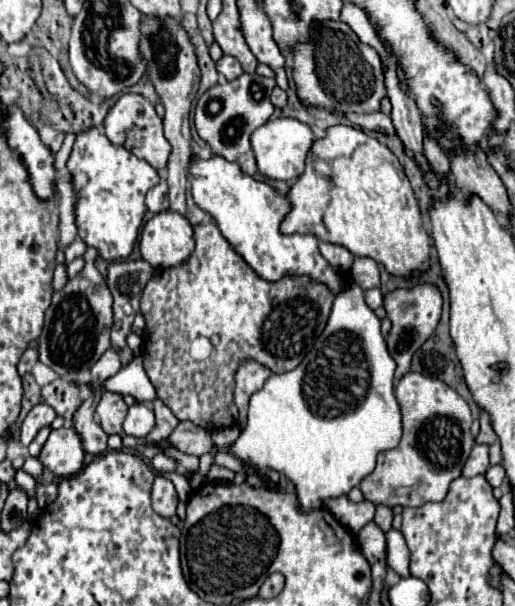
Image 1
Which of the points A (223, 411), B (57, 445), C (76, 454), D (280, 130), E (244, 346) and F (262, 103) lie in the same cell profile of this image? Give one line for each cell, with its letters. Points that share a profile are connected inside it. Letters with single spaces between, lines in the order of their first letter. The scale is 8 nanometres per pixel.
A E
B C
D
F

